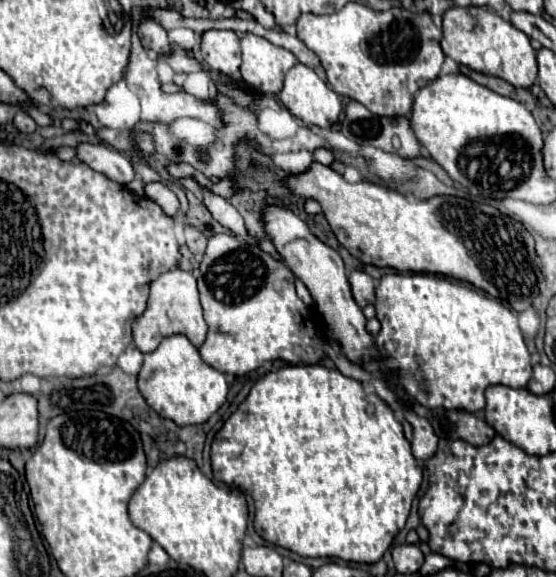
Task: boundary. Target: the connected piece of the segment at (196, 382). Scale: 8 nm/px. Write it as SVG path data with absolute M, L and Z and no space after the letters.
M167 336L155 352L145 354L137 384L147 404L177 426L207 422L227 400L229 392L225 374L205 364L187 336Z

